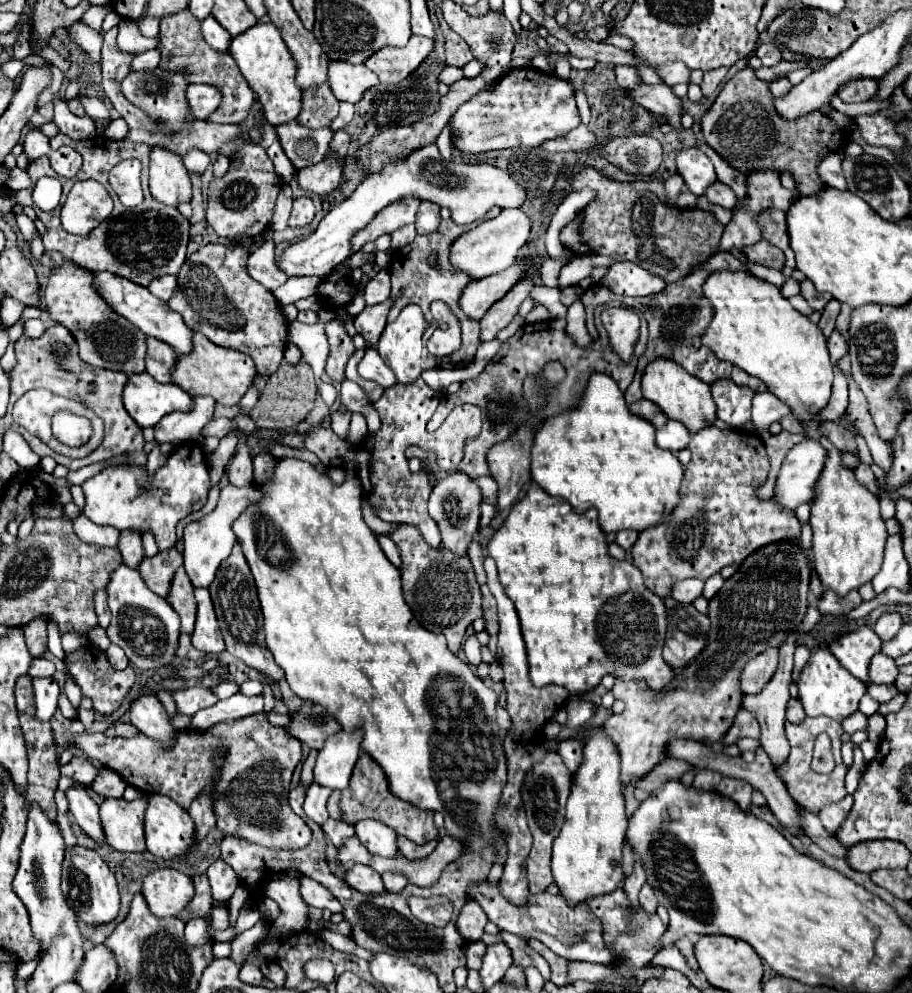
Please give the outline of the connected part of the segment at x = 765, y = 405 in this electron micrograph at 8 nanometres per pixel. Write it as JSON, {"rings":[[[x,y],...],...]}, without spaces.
{"rings":[[[757,392],[753,396],[753,424],[757,426],[757,430],[761,430],[763,438],[769,438],[769,424],[777,422],[783,416],[789,416],[791,410],[787,410],[787,406],[783,406],[771,392]]]}

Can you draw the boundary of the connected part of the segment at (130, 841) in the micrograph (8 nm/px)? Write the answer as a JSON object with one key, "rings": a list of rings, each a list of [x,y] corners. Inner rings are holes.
{"rings":[[[147,796],[133,802],[105,800],[101,804],[101,822],[105,828],[107,844],[119,852],[145,852],[143,816],[147,810]]]}

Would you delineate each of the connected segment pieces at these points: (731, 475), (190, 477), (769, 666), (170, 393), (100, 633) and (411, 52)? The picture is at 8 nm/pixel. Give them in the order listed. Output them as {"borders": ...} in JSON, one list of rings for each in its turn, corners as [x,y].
{"borders":[[[[715,426],[703,428],[701,434],[693,436],[689,442],[689,450],[693,452],[691,462],[685,466],[685,476],[681,484],[681,502],[671,512],[671,518],[663,526],[653,526],[651,530],[643,530],[639,534],[631,554],[633,564],[641,570],[645,586],[657,594],[659,598],[669,598],[675,582],[685,578],[707,580],[713,574],[721,572],[721,568],[729,564],[743,562],[755,550],[779,544],[779,542],[795,542],[799,544],[801,524],[795,514],[787,514],[787,510],[779,510],[773,500],[759,502],[755,498],[755,490],[763,484],[769,470],[769,458],[761,438],[739,432],[739,430],[719,430]]],[[[177,446],[167,464],[157,470],[153,482],[149,482],[147,472],[139,470],[137,466],[107,466],[97,476],[89,478],[81,488],[87,498],[83,514],[91,522],[99,526],[115,526],[117,530],[151,530],[155,534],[159,552],[165,552],[177,542],[175,528],[179,520],[205,506],[209,472],[201,448]]],[[[767,648],[745,664],[739,678],[743,694],[759,694],[759,690],[763,690],[777,670],[777,654],[777,648]]],[[[147,372],[133,374],[123,390],[123,406],[129,416],[141,426],[157,426],[157,422],[171,412],[185,412],[191,408],[193,396],[175,384],[159,384]]],[[[97,626],[95,630],[91,630],[89,632],[89,642],[93,644],[93,646],[97,646],[97,648],[101,648],[101,650],[107,650],[109,648],[109,638],[107,638],[107,634],[105,634],[105,630],[101,628],[101,626]]],[[[411,36],[409,44],[403,50],[379,50],[365,62],[365,66],[373,70],[383,84],[399,84],[409,74],[413,74],[433,50],[435,46],[429,38]]]]}

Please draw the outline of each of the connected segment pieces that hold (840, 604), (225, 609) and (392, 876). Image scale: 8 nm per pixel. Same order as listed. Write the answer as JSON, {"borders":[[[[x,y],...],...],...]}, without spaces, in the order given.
{"borders":[[[[825,590],[823,596],[817,602],[817,608],[821,610],[821,614],[847,614],[853,608],[857,608],[861,604],[861,596],[857,590],[851,590],[851,594],[847,596],[837,596],[833,590]]],[[[235,544],[231,556],[219,566],[219,570],[215,574],[215,582],[209,586],[209,592],[211,592],[211,600],[215,606],[219,626],[223,630],[227,652],[231,656],[239,658],[249,668],[263,672],[271,680],[283,678],[283,670],[279,668],[275,658],[271,658],[271,650],[267,650],[267,646],[263,642],[263,618],[261,618],[261,610],[259,610],[259,598],[257,598],[255,582],[251,578],[251,570],[247,566],[247,560],[243,558],[239,544]]],[[[383,872],[383,882],[387,886],[389,892],[403,892],[403,888],[409,884],[409,880],[403,874],[395,874],[395,872]]]]}

